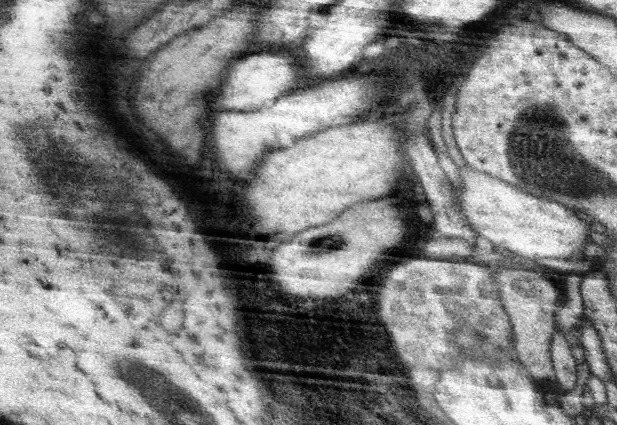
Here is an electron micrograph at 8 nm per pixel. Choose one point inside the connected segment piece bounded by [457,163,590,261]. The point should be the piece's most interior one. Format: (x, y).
(510, 217)

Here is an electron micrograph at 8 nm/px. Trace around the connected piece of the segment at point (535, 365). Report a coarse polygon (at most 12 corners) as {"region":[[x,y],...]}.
{"region":[[492,267],[520,361],[558,381],[563,296],[543,272]]}

